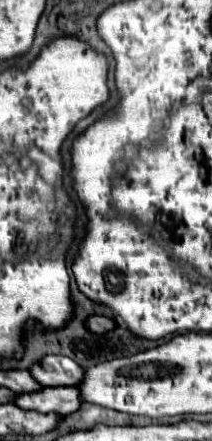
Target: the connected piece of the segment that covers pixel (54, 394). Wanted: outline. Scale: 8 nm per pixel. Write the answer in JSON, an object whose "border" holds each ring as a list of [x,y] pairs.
{"border":[[[43,388],[43,392],[19,396],[17,406],[39,412],[73,414],[81,406],[81,392],[79,388]]]}

